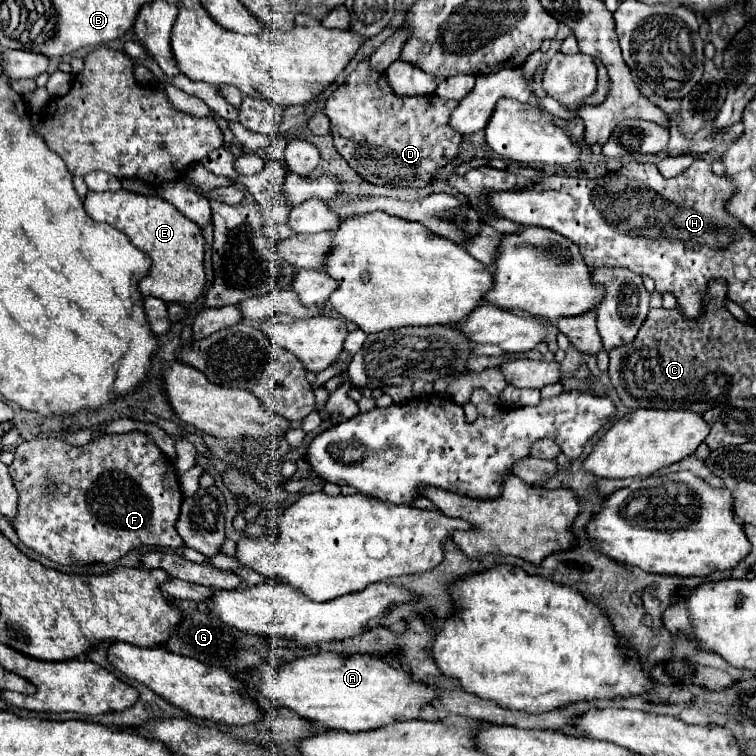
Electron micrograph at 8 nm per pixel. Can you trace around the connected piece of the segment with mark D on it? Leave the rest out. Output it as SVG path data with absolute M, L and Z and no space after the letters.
M368 58L362 60L362 70L354 70L334 92L332 96L326 100L326 108L324 108L324 114L330 118L330 130L332 130L332 138L334 138L334 148L338 150L338 154L350 164L350 168L366 182L370 184L378 184L378 186L410 186L410 188L424 188L428 184L432 184L436 178L438 178L438 170L446 164L450 164L454 158L458 158L460 154L460 144L462 144L462 134L456 132L452 126L450 126L450 116L456 108L458 100L440 100L440 96L398 96L392 92L392 86L388 84L388 78L384 72L376 72L370 64L368 64Z

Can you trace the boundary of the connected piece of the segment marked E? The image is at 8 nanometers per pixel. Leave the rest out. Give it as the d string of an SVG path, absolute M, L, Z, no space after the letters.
M128 190L88 192L84 208L92 220L112 224L124 232L136 248L152 258L152 270L140 282L140 292L144 296L154 296L164 302L196 302L200 298L206 286L204 236L200 226L188 220L170 202Z

